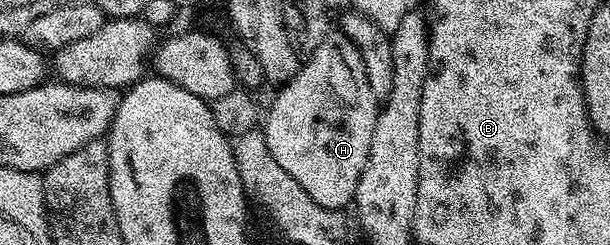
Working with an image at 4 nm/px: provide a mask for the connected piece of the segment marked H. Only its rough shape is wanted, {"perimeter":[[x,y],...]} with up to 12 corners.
{"perimeter":[[331,31],[263,117],[275,162],[344,210],[379,102]]}

